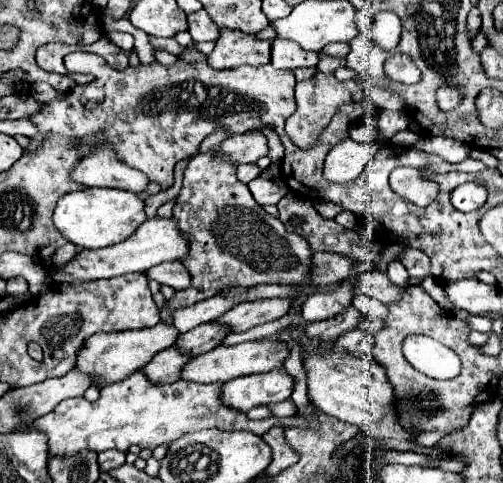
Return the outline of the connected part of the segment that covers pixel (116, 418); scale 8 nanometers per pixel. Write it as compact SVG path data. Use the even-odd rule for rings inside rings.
M133 372L125 380L105 386L97 402L87 402L85 398L67 398L53 412L35 420L33 426L47 434L51 456L73 456L79 454L79 450L83 448L95 452L117 448L121 452L127 452L131 444L153 450L161 444L169 444L175 438L181 438L187 432L197 432L205 428L251 430L263 436L269 428L277 424L283 428L301 426L299 416L271 416L265 420L251 420L245 412L229 410L229 406L221 402L221 386L223 382L195 384L187 380L177 380L167 386L155 386L147 380L143 372Z

